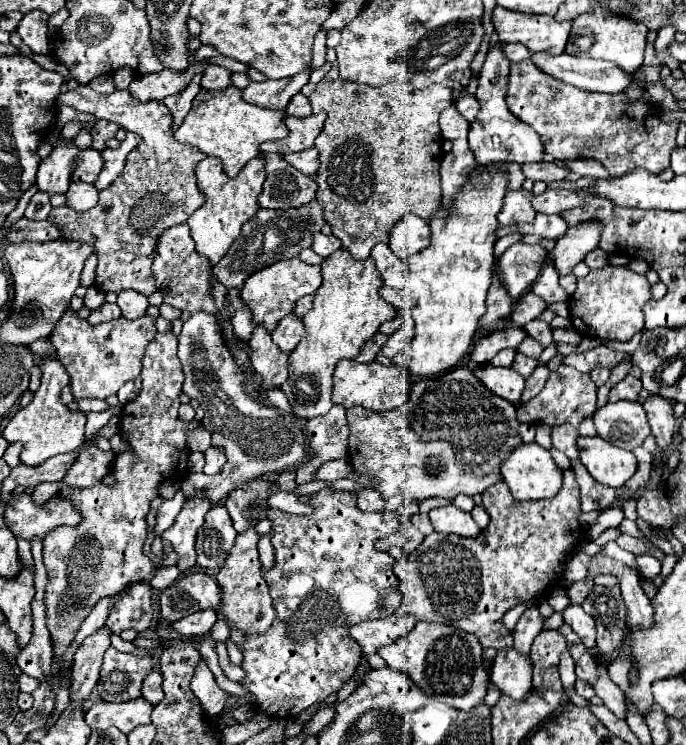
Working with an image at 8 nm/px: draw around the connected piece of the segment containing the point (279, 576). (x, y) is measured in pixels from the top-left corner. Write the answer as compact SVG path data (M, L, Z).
M323 488L311 494L309 506L313 508L309 516L289 514L279 508L269 508L267 512L267 518L271 520L271 542L275 548L275 568L265 574L265 580L271 588L277 616L267 632L245 638L241 648L241 668L247 672L243 686L247 686L251 698L231 696L227 706L243 706L253 702L257 710L269 712L273 718L289 718L307 710L311 704L325 700L347 680L351 680L359 658L363 656L363 648L349 636L351 626L373 618L387 618L401 606L399 582L393 572L395 560L387 552L375 548L377 540L393 534L399 528L399 514L363 512L357 508L355 492L335 488Z

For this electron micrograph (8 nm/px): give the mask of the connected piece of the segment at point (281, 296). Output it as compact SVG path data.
M291 258L291 260L275 262L267 268L259 270L251 278L247 278L241 296L251 306L253 322L255 324L265 324L265 328L269 332L273 332L277 322L285 314L293 312L295 302L305 294L315 294L319 284L321 284L321 266L311 266L311 264L305 264L301 258Z

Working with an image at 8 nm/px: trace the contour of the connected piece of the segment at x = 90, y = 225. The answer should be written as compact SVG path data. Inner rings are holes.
M79 84L75 90L61 92L57 96L55 104L57 106L73 106L75 110L89 112L95 118L105 118L105 120L117 122L125 130L131 130L141 136L141 140L143 140L141 146L137 146L135 150L129 152L125 168L119 174L119 178L111 186L107 186L105 190L99 192L99 204L95 208L91 208L87 212L77 212L69 206L57 206L51 210L47 222L55 224L61 230L61 238L89 242L95 248L95 252L99 256L99 264L97 264L97 272L95 272L97 274L95 276L97 290L103 290L103 294L105 294L105 292L119 292L125 288L133 288L145 296L151 296L157 290L153 270L151 270L157 238L165 230L169 230L171 226L187 222L187 218L195 210L199 210L199 206L205 204L205 194L199 190L197 174L195 174L195 166L205 158L205 154L201 154L199 150L195 150L191 146L183 146L179 142L175 142L175 138L171 134L173 116L163 102L139 102L127 90L115 90L111 96L99 94L89 84Z

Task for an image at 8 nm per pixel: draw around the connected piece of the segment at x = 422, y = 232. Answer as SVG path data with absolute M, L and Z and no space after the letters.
M407 214L393 226L389 234L389 248L401 260L407 260L409 256L425 250L429 246L429 240L431 240L429 224L415 214Z

